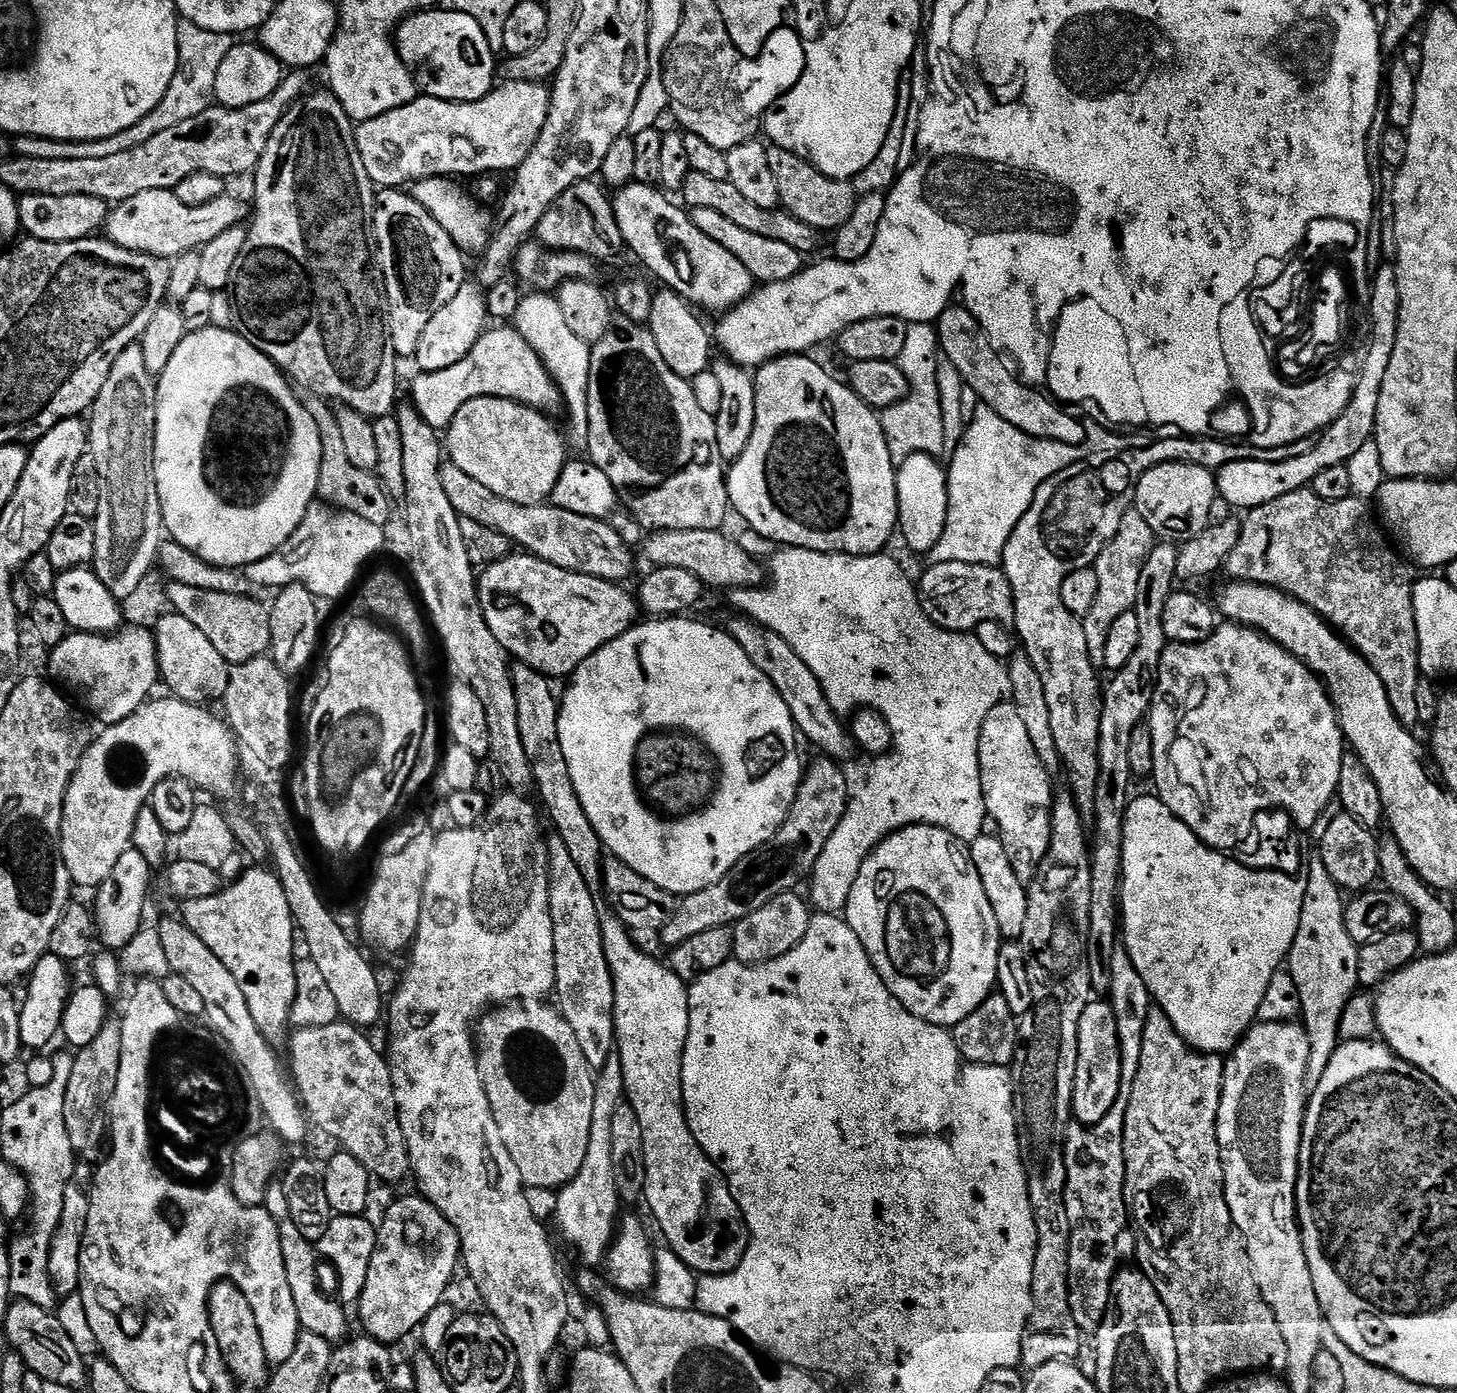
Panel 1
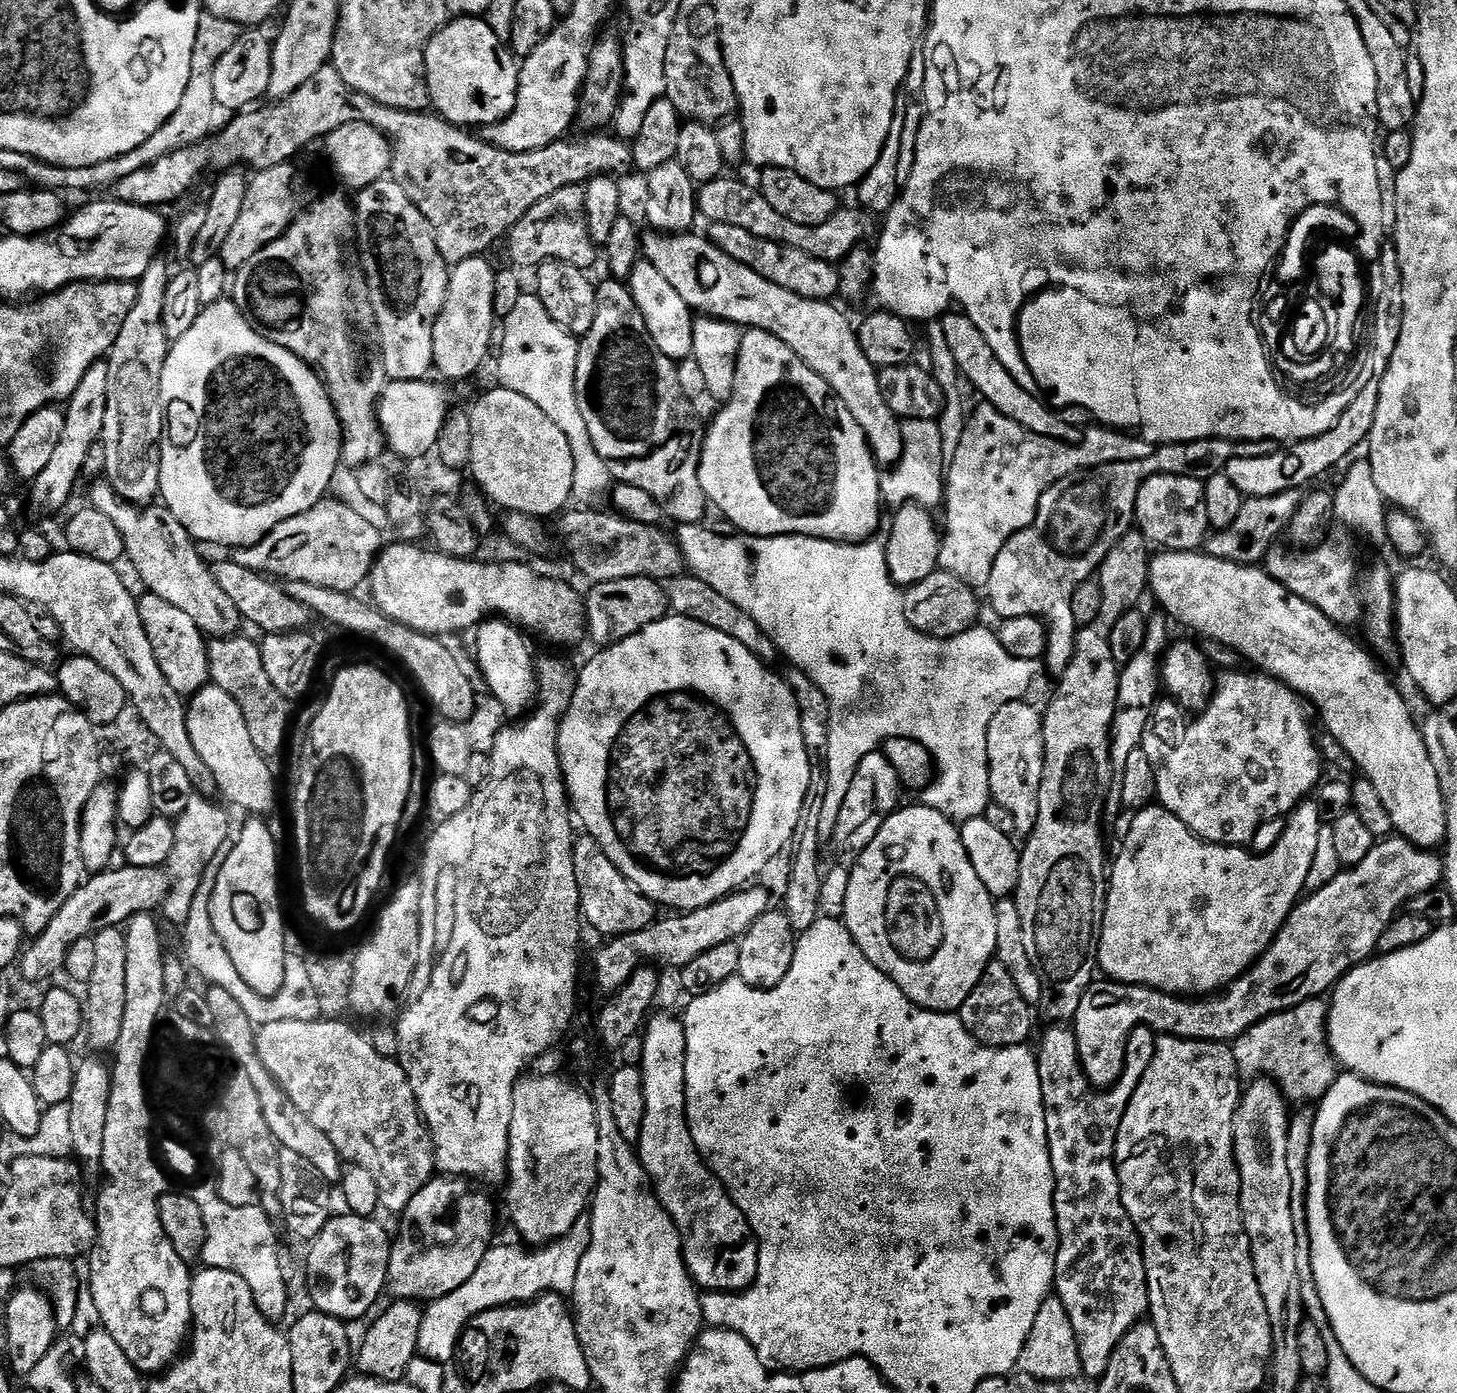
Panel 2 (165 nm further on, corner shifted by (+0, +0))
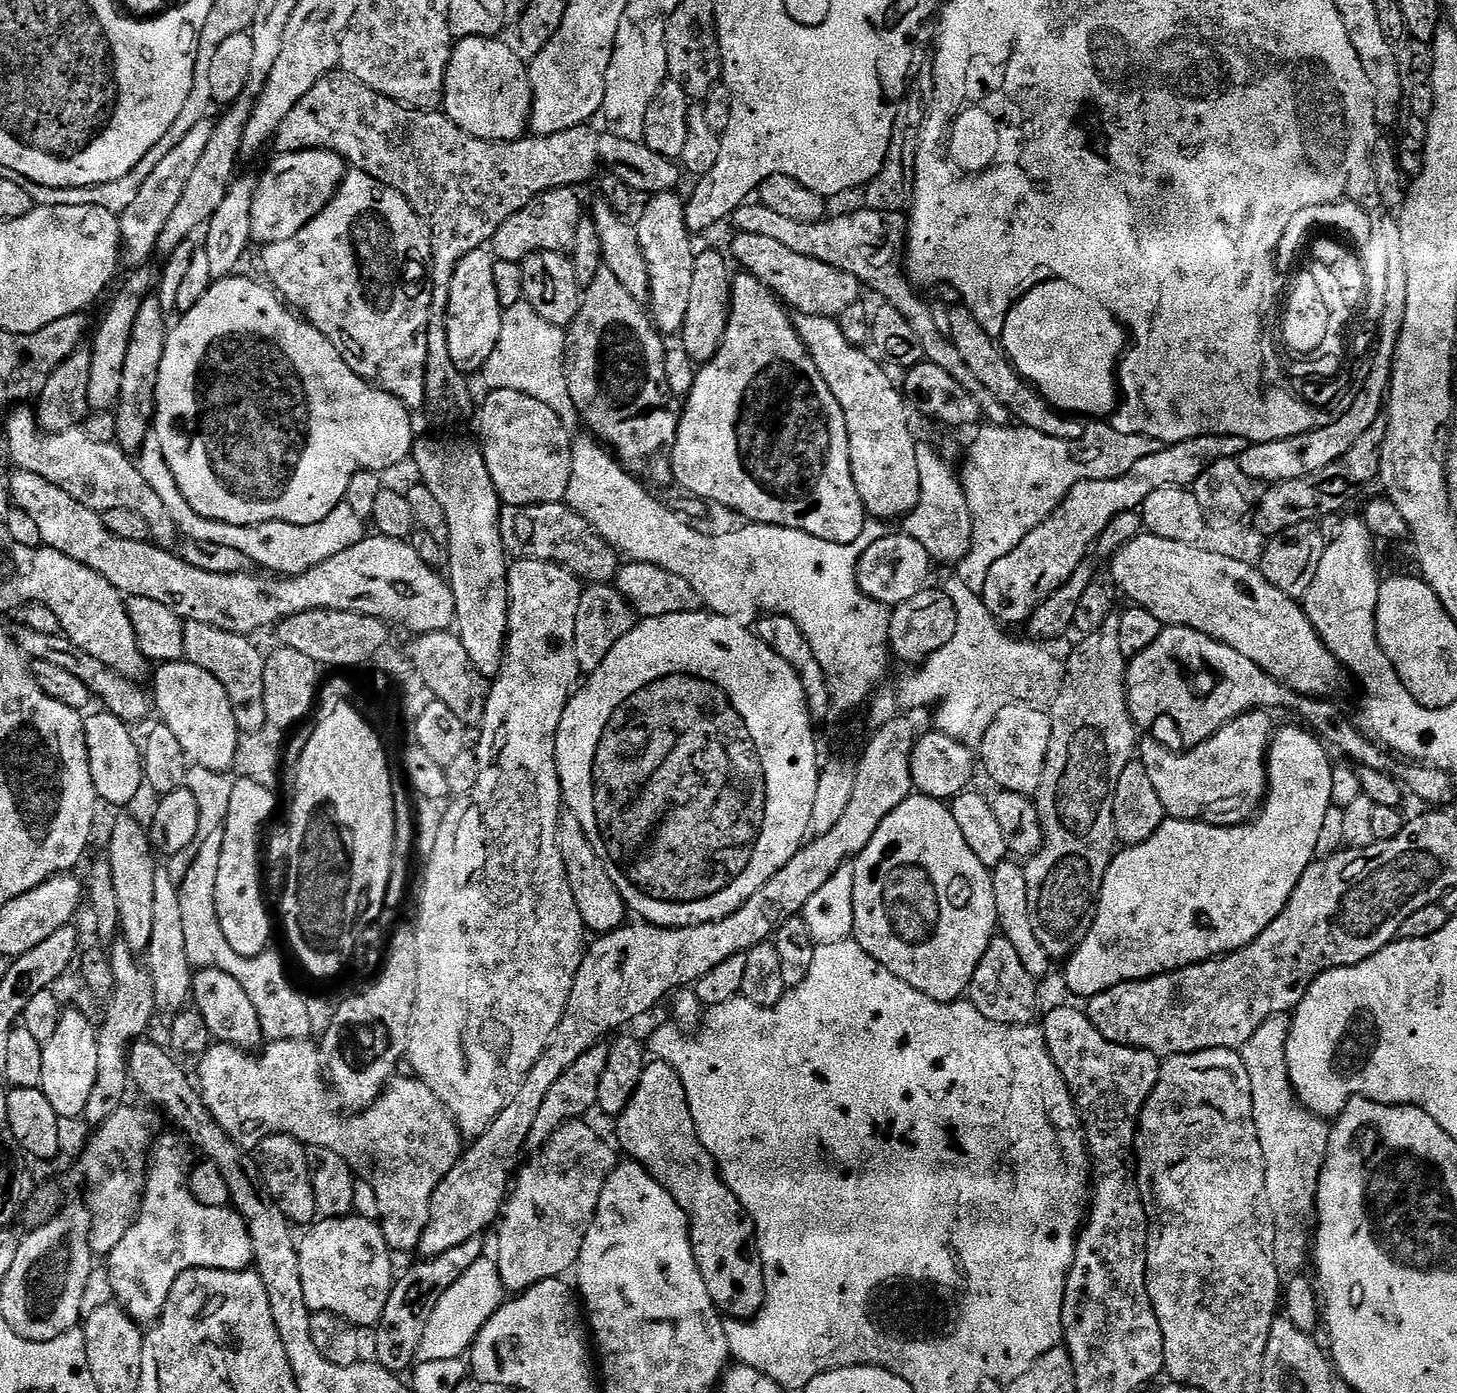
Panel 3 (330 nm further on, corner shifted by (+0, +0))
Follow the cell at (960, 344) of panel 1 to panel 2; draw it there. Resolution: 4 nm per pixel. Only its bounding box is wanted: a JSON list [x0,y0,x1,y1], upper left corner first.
[941,311,1081,445]

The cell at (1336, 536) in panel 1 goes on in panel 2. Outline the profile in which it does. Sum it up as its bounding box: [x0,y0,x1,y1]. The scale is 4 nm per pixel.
[1262,534,1400,664]

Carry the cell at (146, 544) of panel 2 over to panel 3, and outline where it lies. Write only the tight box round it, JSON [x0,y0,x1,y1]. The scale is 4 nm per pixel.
[8,406,177,549]

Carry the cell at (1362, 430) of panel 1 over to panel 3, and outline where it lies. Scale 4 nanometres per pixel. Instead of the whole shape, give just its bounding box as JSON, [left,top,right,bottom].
[1238,250,1406,486]

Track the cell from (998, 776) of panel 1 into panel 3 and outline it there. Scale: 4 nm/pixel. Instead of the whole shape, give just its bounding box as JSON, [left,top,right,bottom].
[978,704,1051,797]

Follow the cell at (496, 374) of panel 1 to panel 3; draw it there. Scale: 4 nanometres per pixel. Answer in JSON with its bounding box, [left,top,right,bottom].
[154,274,414,526]

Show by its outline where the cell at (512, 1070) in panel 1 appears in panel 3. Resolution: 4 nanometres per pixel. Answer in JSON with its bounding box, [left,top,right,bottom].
[494,1122,618,1294]

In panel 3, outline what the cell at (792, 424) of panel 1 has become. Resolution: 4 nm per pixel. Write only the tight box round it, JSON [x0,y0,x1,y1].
[672,274,866,544]

